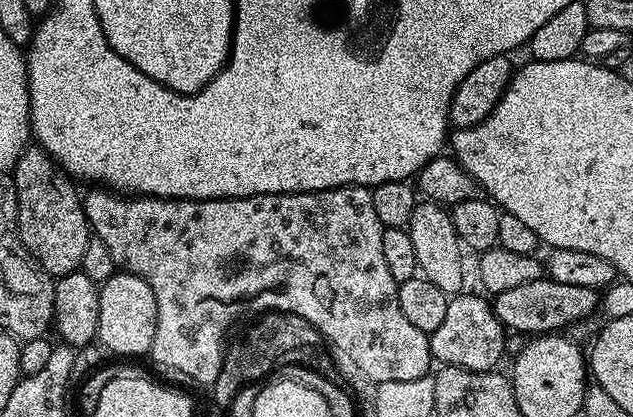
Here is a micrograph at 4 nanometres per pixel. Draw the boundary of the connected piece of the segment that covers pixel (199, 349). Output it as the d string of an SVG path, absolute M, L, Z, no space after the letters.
M337 186L334 190L317 190L316 192L304 192L303 194L257 194L256 196L248 196L247 198L213 198L212 200L188 200L187 198L151 198L149 196L123 196L121 193L115 192L109 188L90 188L85 191L82 199L82 207L86 213L86 219L90 222L90 228L93 237L99 238L108 248L108 252L112 252L112 260L115 267L119 271L135 274L140 276L140 280L144 280L144 284L148 284L148 288L152 288L152 296L156 296L156 308L158 309L158 319L156 320L156 340L152 340L152 348L149 352L151 359L155 358L162 366L167 366L170 370L175 370L178 374L183 374L186 378L191 378L194 382L206 388L213 387L216 376L220 376L220 364L224 353L224 341L222 337L226 334L226 329L237 320L241 314L246 314L249 310L258 310L254 312L277 312L280 314L295 314L304 320L308 320L308 324L312 324L326 339L327 343L337 353L348 356L350 362L356 364L356 368L360 368L360 372L364 372L364 376L368 376L368 380L380 383L382 381L398 381L398 380L418 380L431 373L432 355L430 352L430 335L420 332L420 328L416 328L404 316L404 311L400 309L400 300L398 299L398 284L392 272L388 272L388 264L384 261L384 251L382 247L383 224L380 216L376 216L376 208L372 208L372 196L370 190L365 186Z

